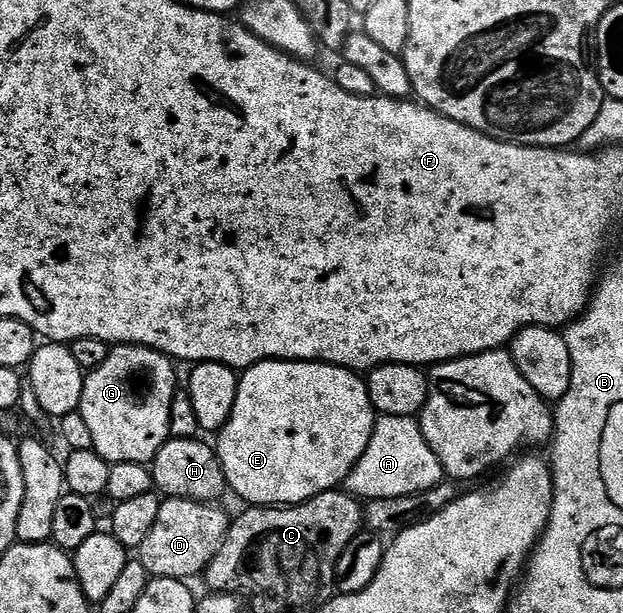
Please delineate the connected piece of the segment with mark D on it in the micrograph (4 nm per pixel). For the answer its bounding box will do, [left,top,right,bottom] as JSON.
[138,498,230,581]

